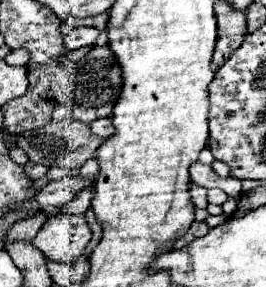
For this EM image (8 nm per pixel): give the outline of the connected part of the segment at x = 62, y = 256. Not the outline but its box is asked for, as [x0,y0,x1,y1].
[32,214,92,264]

